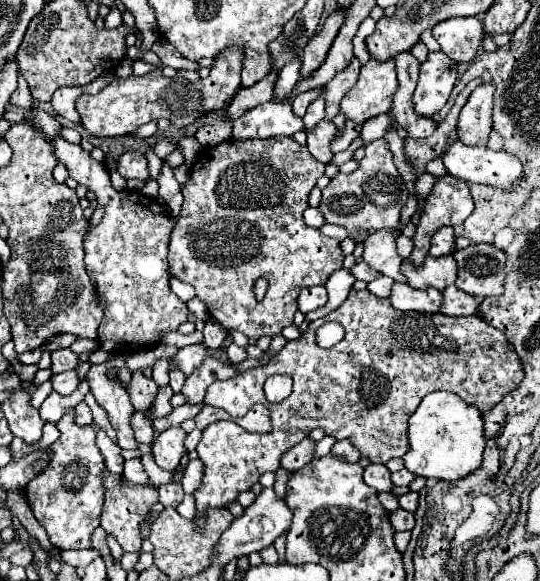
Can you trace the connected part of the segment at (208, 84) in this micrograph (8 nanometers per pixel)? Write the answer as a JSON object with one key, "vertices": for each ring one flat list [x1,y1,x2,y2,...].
{"vertices":[[226,48,218,60,214,60,210,76,204,80,188,82,186,78,164,78,160,70,152,70,144,76,114,76,110,84,100,90,96,96,82,94,76,100,80,112,80,124,94,136,122,136,132,134,142,124,168,118,176,128,186,128,200,116,208,112,222,110,226,100,230,100,240,88,240,70,242,70,242,50]]}

